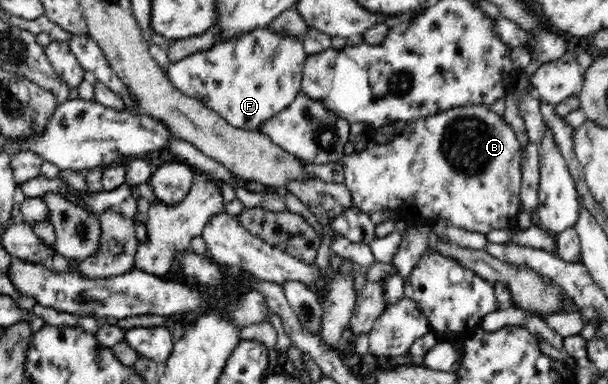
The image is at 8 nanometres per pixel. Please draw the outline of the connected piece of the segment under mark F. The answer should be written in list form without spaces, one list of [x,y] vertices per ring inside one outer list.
[[[266,27],[233,41],[219,43],[182,62],[168,64],[164,69],[172,84],[185,95],[200,100],[231,126],[253,131],[260,130],[267,120],[289,108],[302,93],[307,58],[302,36],[274,32]]]

